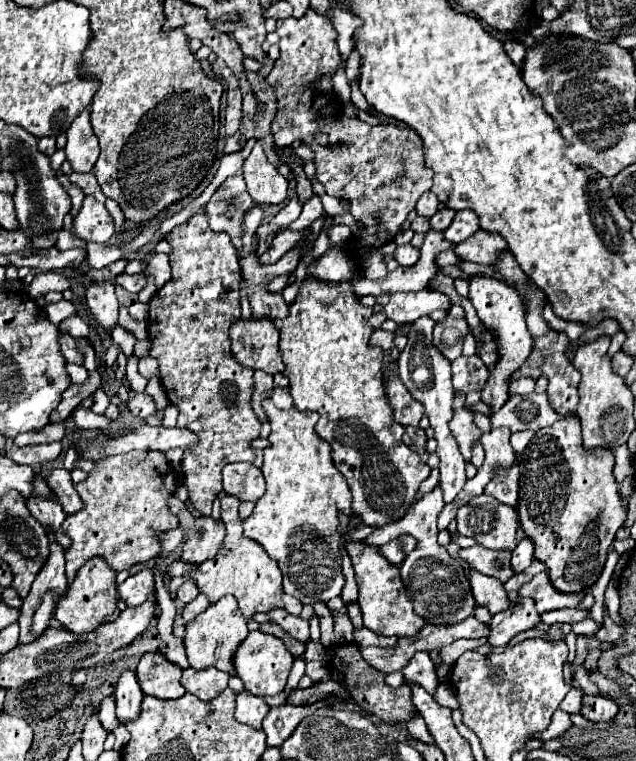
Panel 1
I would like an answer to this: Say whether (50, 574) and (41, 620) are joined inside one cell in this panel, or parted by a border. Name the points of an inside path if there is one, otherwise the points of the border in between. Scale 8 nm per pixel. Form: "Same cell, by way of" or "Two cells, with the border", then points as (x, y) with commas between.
Two cells, with the border (38, 636), (32, 632), (32, 622), (34, 612), (37, 610), (42, 596), (46, 592), (53, 592), (56, 602)

